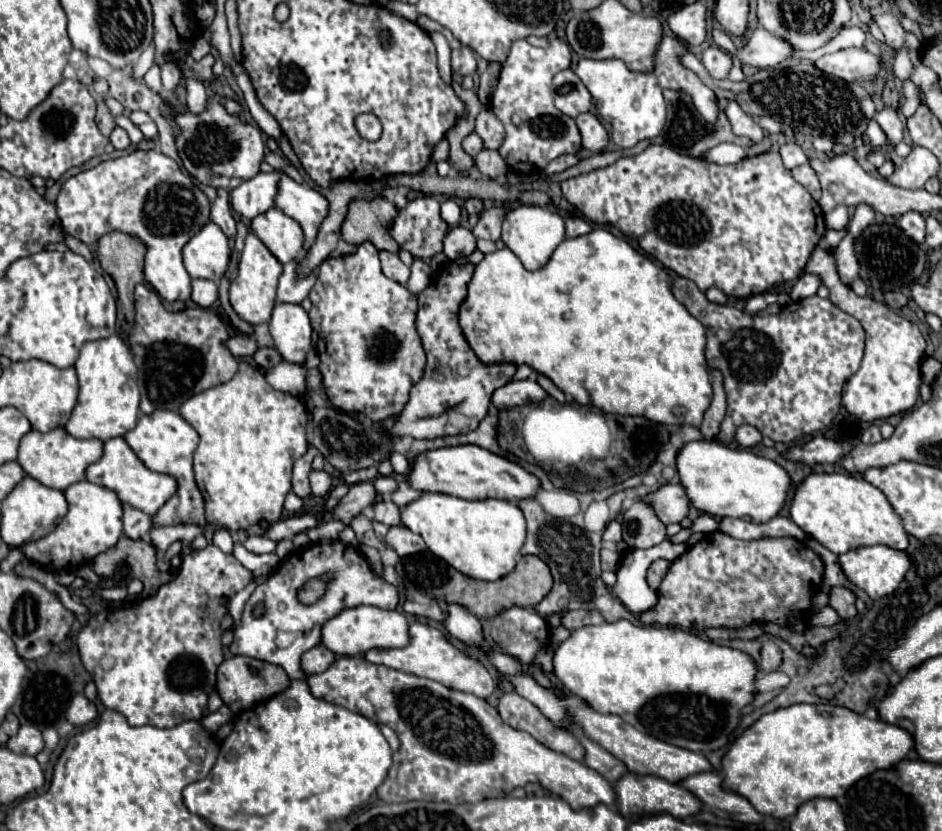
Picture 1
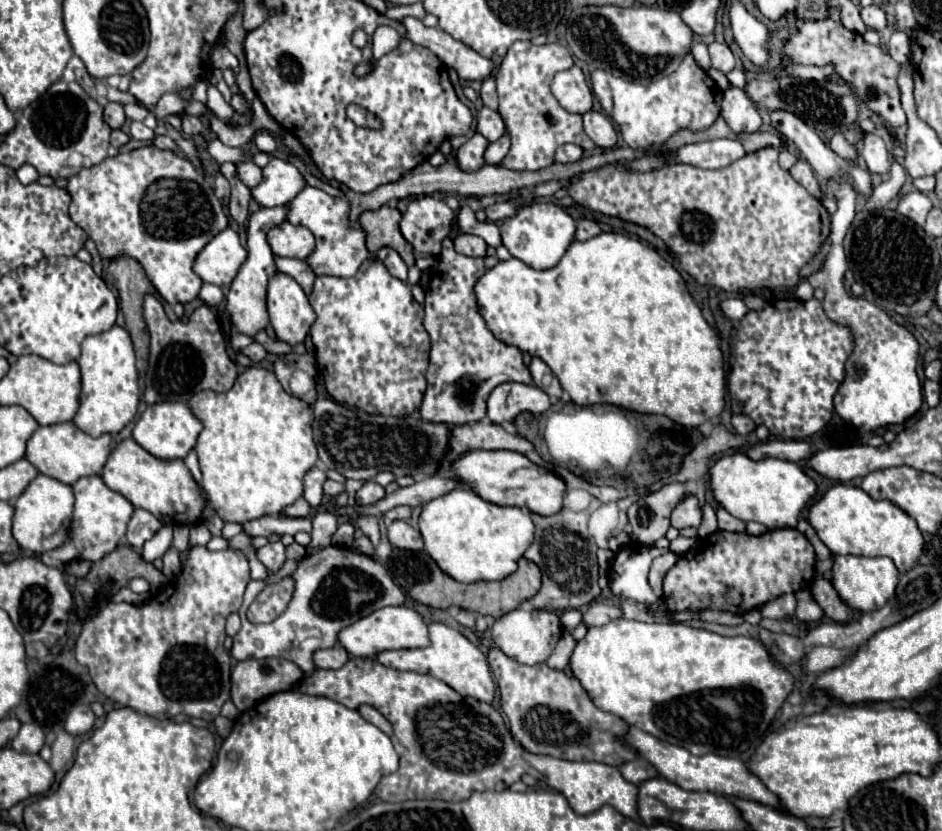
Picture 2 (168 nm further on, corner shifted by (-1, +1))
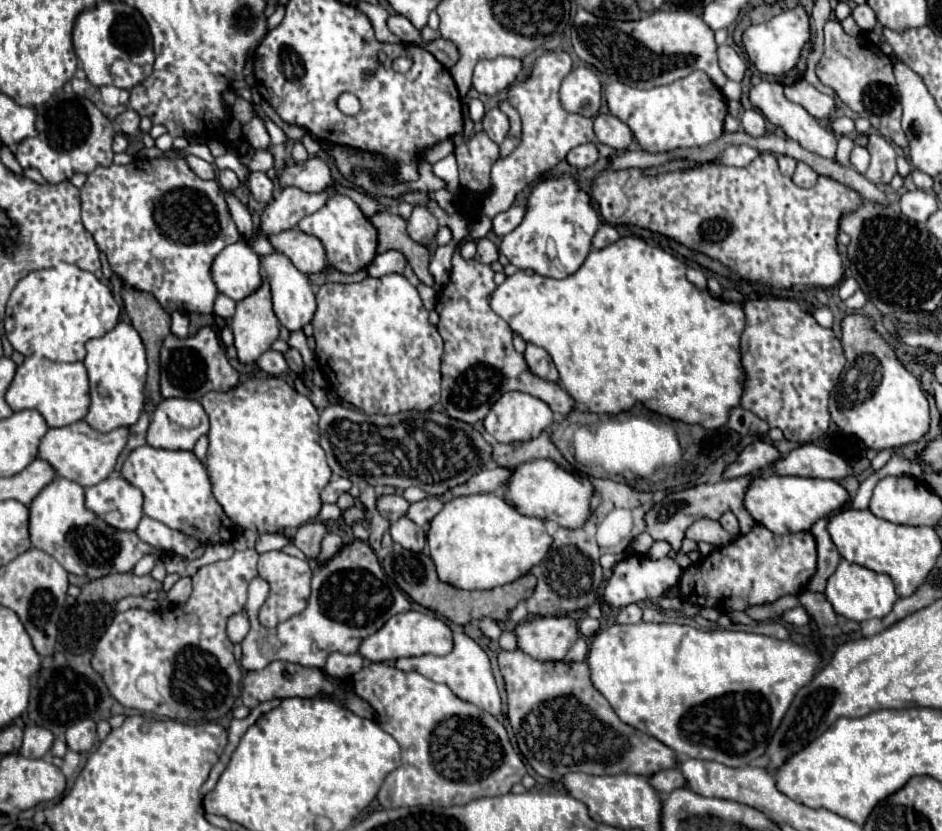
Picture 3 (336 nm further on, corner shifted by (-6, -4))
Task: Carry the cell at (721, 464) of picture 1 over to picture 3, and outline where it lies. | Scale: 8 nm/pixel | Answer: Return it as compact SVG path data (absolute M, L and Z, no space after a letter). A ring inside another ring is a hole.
M781 477L755 479L745 493L745 507L753 519L773 531L775 535L809 531L821 517L843 509L849 503L847 489L833 479L805 479L805 477Z

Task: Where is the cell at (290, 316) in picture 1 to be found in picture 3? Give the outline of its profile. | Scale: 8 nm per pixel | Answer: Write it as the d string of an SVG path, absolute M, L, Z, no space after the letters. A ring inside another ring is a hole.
M279 251L261 257L261 269L263 269L263 275L267 277L267 281L271 285L273 309L275 309L275 315L281 321L281 325L287 327L291 333L297 329L303 329L313 319L315 309L317 309L315 291L313 291L309 277L305 273L301 273L285 253L279 253Z

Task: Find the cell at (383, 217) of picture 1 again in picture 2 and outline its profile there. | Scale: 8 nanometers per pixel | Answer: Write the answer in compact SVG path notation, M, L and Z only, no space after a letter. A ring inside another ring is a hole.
M382 206L378 210L360 214L360 228L366 234L366 246L370 252L380 250L382 246L390 246L400 254L400 258L404 258L408 266L412 266L414 264L412 246L400 234L400 228L398 228L400 218L402 216L396 208Z

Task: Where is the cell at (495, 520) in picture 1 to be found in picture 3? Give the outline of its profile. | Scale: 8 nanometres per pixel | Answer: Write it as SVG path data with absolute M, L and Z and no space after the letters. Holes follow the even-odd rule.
M477 493L447 501L431 521L427 543L441 581L457 589L493 589L529 573L545 559L553 539L541 519L519 513L505 497Z

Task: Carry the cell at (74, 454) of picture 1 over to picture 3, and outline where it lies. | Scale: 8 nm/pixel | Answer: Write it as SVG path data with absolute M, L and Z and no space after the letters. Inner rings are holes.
M77 421L73 425L49 429L39 443L39 457L49 461L55 467L59 477L75 481L83 487L91 487L107 479L109 473L115 469L117 457L123 451L127 437L129 437L127 427L119 427L109 433L99 433L99 431L93 431L93 427L89 427L85 421Z

